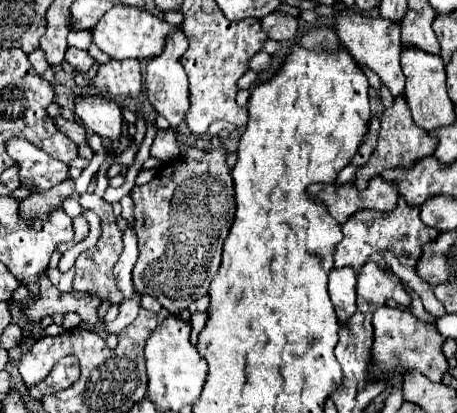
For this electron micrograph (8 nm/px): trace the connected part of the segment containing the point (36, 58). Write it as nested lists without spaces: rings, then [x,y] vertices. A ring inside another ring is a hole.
[[[35,49],[35,51],[29,55],[29,63],[31,63],[31,67],[33,67],[43,79],[47,79],[49,83],[53,81],[53,71],[51,71],[49,63],[43,59],[43,51],[41,51],[41,49]]]

